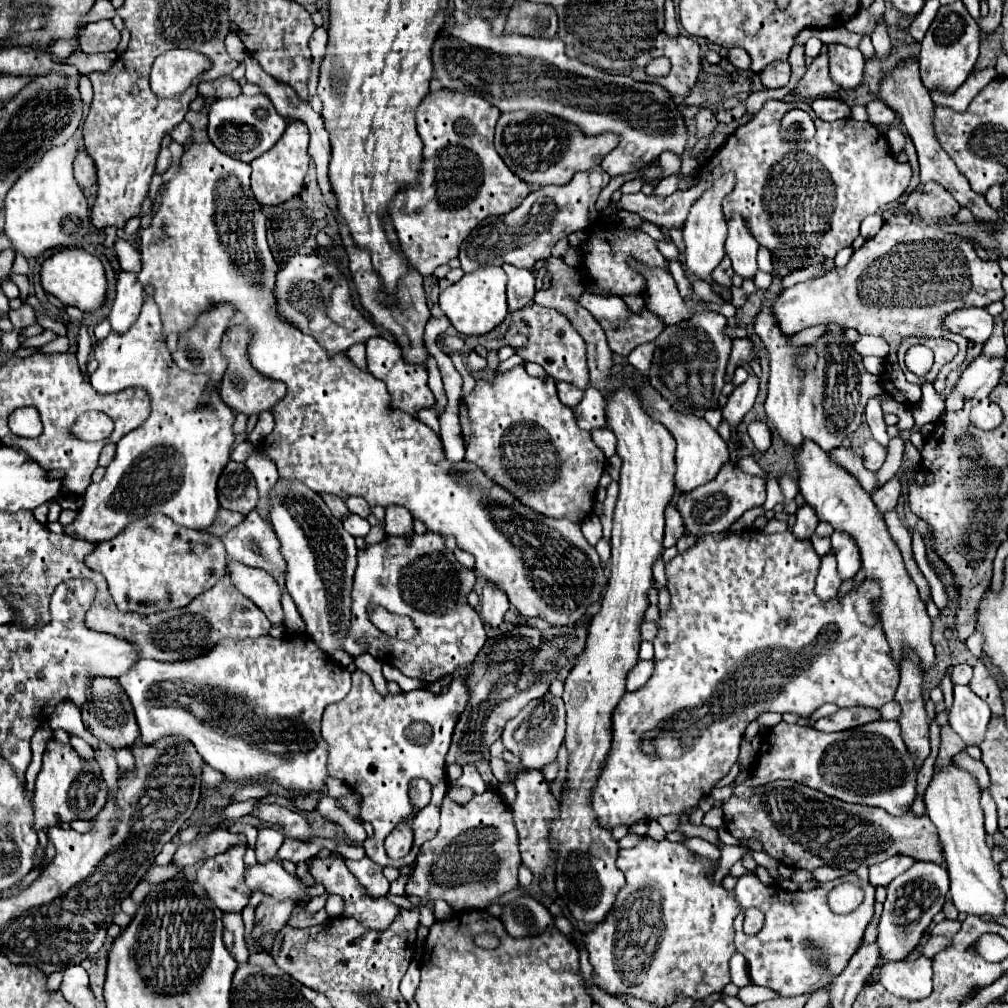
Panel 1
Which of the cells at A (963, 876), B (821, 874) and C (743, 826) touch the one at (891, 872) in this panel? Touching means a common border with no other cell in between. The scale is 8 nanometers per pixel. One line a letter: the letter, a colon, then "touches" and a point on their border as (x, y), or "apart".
A: apart
B: apart
C: touches (894, 855)

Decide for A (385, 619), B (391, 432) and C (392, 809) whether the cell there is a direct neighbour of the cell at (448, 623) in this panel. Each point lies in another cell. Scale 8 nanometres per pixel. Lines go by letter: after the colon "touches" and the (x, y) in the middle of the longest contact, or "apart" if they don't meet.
A: touches (395, 613)
B: touches (437, 533)
C: touches (459, 668)

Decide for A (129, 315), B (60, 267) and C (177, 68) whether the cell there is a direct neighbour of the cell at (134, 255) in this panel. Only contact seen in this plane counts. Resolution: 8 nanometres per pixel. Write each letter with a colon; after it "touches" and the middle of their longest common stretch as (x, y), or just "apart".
A: touches (129, 272)
B: apart
C: apart

